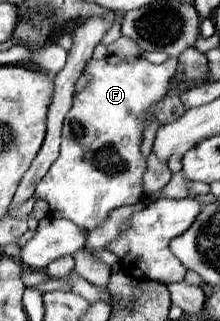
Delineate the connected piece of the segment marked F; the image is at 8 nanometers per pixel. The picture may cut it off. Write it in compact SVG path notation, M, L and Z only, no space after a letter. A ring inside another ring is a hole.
M111 55L101 61L97 59L87 61L85 71L91 77L91 83L87 85L87 89L83 89L83 93L75 93L73 107L67 113L63 125L61 155L51 165L47 175L37 183L33 193L33 197L47 201L51 217L69 219L81 229L83 235L89 235L111 215L111 211L123 205L135 205L143 199L143 175L147 171L147 161L141 155L143 123L147 119L147 111L151 111L151 107L157 101L161 101L163 95L167 95L171 77L175 75L175 67L177 67L175 59L155 65L143 57L127 61L117 55ZM119 165L123 165L123 171L117 171Z

